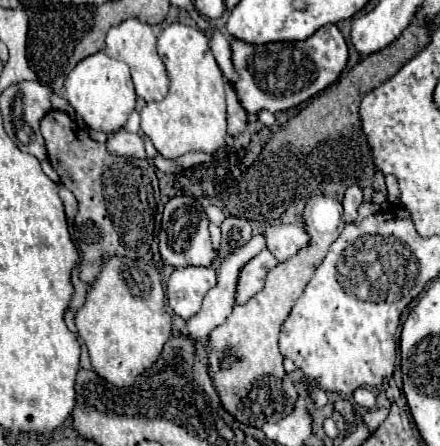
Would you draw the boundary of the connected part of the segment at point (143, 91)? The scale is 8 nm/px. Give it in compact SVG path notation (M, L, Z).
M128 18L116 26L112 26L108 30L106 36L106 48L104 52L114 58L120 60L124 64L128 64L130 72L132 72L132 82L136 88L136 94L140 98L144 98L146 102L154 102L154 100L162 100L168 92L168 76L166 76L166 68L164 62L160 60L158 52L156 52L156 34L152 30L152 26L136 20L136 18Z

